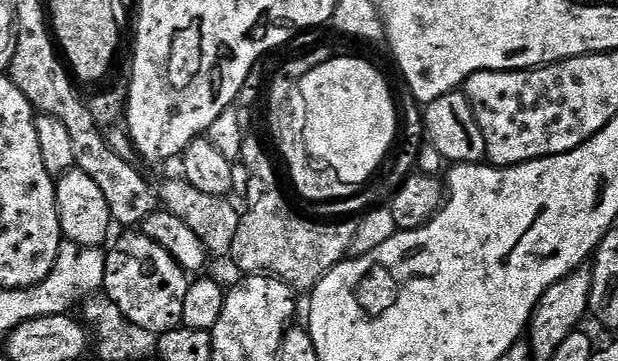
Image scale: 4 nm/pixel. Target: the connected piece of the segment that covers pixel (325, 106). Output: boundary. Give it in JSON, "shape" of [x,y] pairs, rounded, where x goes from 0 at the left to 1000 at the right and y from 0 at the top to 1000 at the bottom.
{"shape":[[[544,150],[487,216],[482,249],[492,285],[489,332],[498,343],[498,410],[511,421],[511,435],[524,432],[524,443],[531,443],[531,454],[557,488],[557,499],[586,499],[594,512],[641,388],[641,288],[634,280],[634,255],[620,205],[605,180],[576,155]]]}

